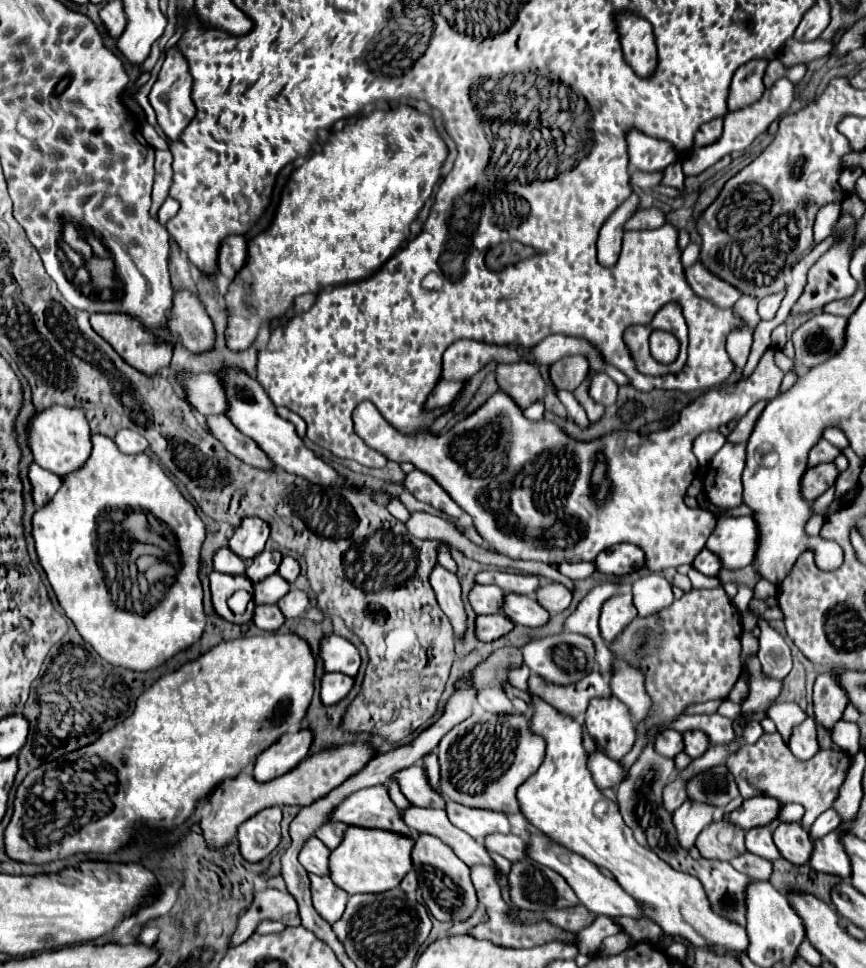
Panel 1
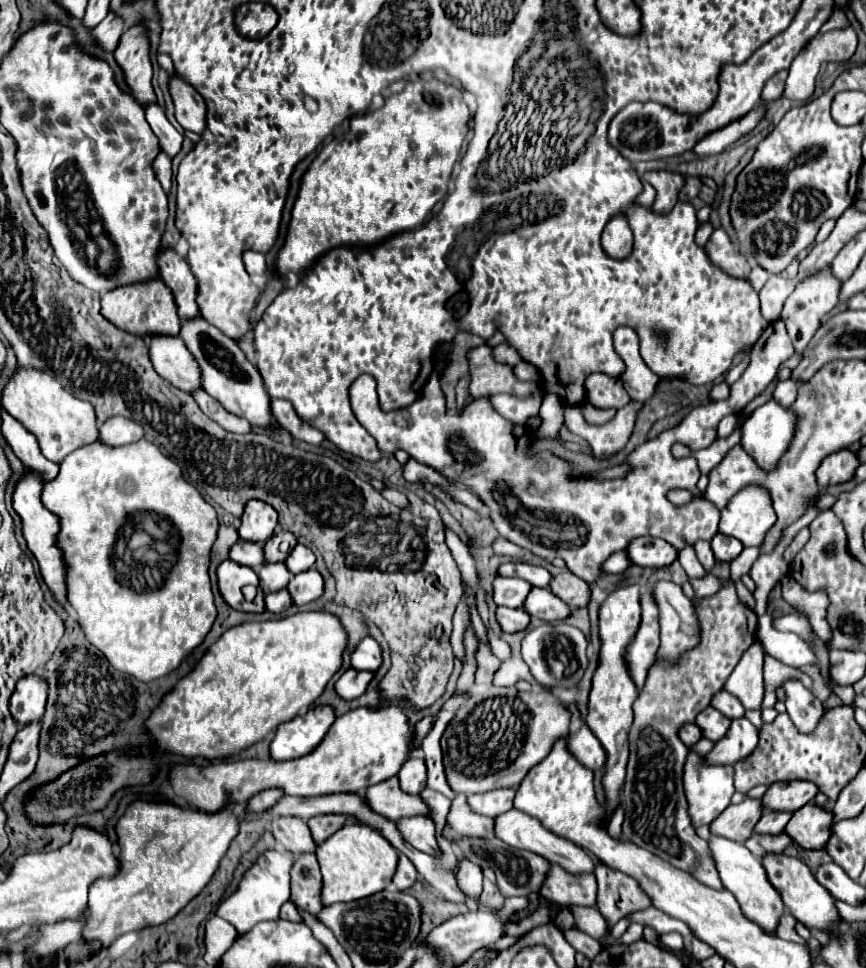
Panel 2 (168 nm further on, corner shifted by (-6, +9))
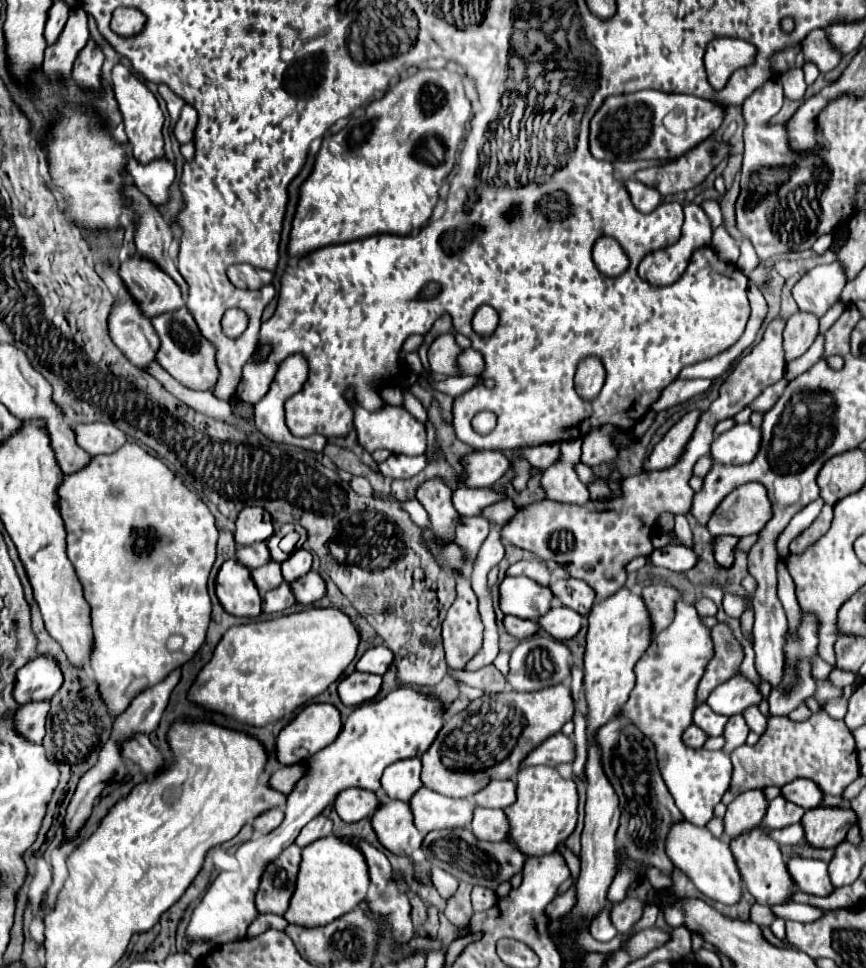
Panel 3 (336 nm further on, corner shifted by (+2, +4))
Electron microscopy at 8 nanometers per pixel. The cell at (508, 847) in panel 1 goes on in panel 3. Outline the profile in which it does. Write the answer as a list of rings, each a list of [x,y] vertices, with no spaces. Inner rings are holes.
[[[430,788],[418,790],[410,800],[414,824],[422,834],[444,828],[468,828],[474,816],[474,804],[468,798],[448,798]]]

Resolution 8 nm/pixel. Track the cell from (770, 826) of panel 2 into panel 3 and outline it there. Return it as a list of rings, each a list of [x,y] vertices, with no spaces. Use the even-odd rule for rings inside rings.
[[[778,796],[768,804],[768,810],[766,810],[766,816],[764,816],[760,828],[774,830],[774,828],[784,828],[784,826],[796,824],[796,822],[800,822],[802,814],[804,814],[804,810],[800,806],[794,806],[792,802],[786,802],[782,796]]]

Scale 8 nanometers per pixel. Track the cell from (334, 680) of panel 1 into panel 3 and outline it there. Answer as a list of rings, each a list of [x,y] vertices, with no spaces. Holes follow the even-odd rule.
[[[352,672],[350,676],[338,682],[338,696],[346,706],[358,706],[372,700],[382,684],[382,676],[378,674],[362,674]]]

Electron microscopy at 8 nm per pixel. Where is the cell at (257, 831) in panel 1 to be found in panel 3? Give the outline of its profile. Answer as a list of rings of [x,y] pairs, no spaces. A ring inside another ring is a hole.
[[[294,764],[294,766],[280,766],[268,780],[268,786],[272,790],[278,790],[282,794],[290,794],[290,788],[294,788],[294,782],[298,782],[298,778],[302,778],[304,774],[304,766],[302,764]]]

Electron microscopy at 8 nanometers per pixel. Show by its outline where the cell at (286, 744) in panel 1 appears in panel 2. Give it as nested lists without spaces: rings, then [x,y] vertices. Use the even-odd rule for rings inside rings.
[[[318,705],[308,713],[282,723],[270,745],[272,759],[290,761],[308,755],[320,745],[334,721],[334,709],[330,705]]]

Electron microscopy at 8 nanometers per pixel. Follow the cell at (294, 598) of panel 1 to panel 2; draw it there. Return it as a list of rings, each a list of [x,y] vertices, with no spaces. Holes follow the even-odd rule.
[[[308,569],[304,573],[298,573],[290,579],[288,591],[296,605],[306,605],[310,601],[316,601],[324,593],[324,579],[316,569]]]

